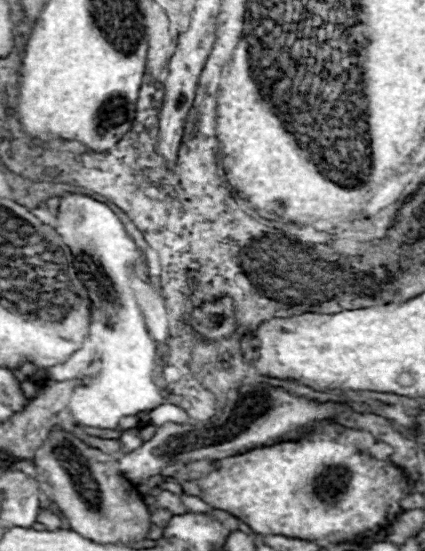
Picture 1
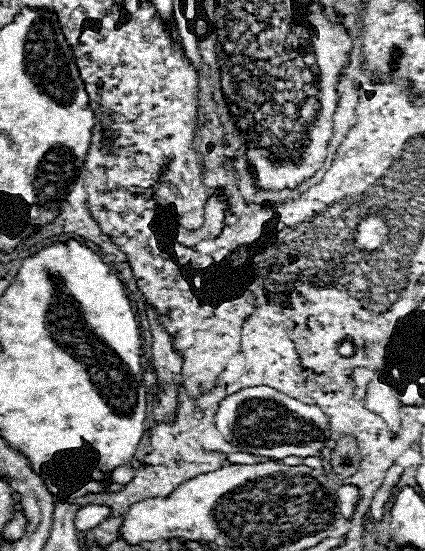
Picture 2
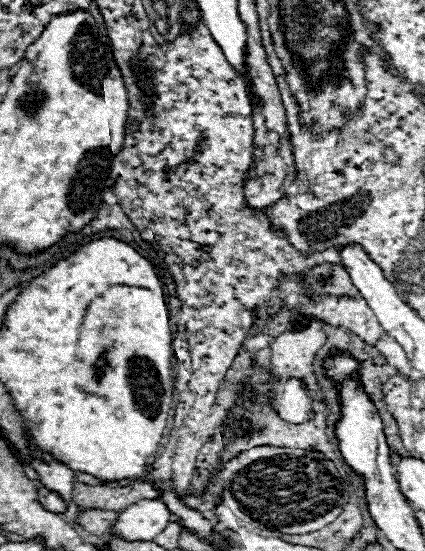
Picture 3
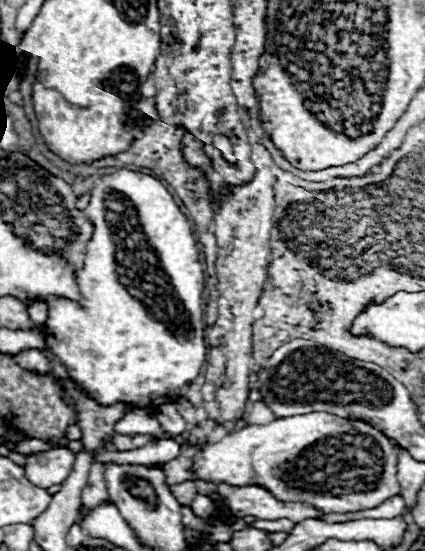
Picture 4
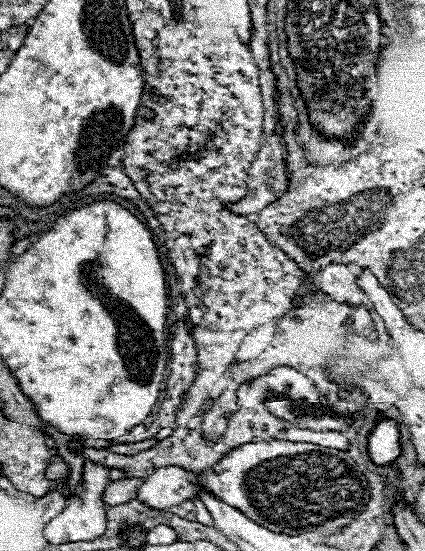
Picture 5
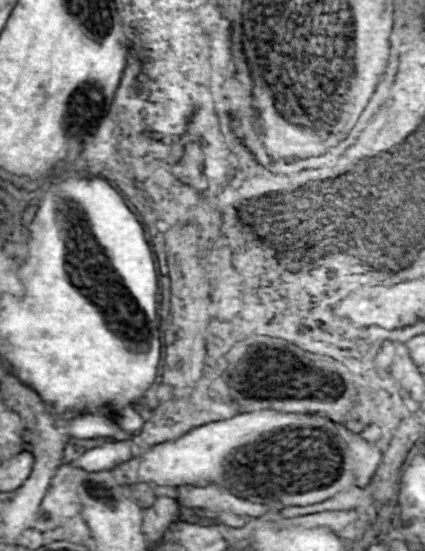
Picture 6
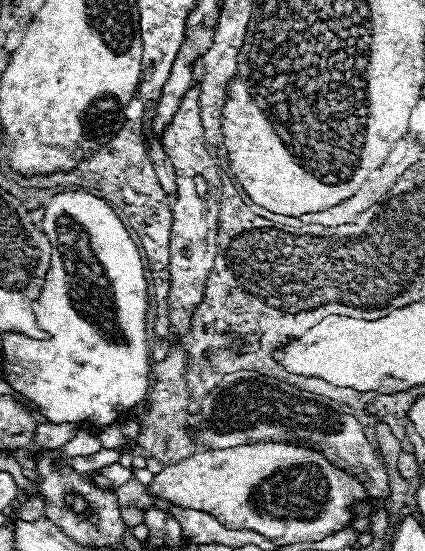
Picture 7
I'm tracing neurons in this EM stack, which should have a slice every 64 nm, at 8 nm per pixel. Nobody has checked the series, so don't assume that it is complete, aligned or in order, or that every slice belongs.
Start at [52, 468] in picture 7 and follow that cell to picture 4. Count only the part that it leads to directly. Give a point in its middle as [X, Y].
[144, 500]

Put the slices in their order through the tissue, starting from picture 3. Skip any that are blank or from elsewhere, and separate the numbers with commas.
3, 5, 2, 6, 4, 7, 1

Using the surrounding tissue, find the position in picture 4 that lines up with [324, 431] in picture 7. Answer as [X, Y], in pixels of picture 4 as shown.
[378, 400]

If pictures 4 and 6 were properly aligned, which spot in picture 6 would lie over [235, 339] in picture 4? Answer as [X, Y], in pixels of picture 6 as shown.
[190, 337]

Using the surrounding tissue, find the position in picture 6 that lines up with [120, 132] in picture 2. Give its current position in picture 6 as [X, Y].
[149, 77]

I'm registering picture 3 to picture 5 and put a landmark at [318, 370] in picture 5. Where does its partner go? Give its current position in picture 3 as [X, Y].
[321, 370]

